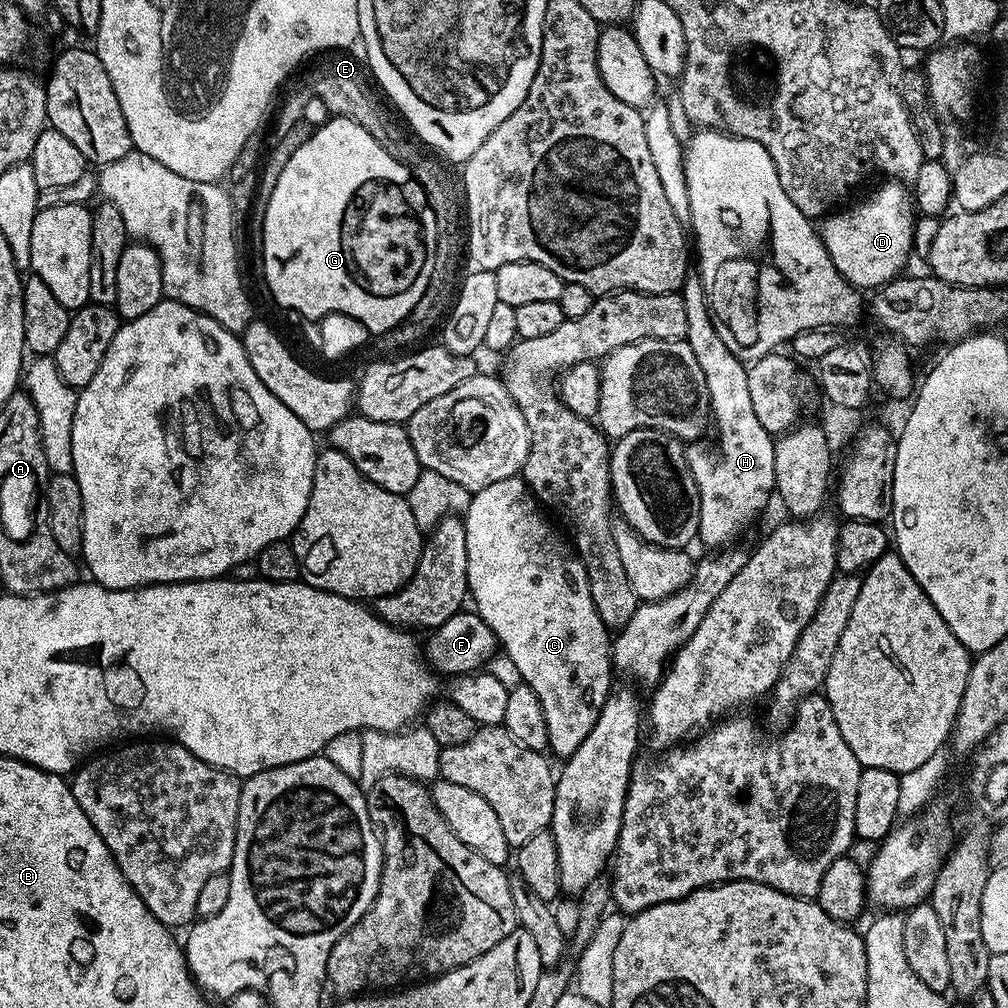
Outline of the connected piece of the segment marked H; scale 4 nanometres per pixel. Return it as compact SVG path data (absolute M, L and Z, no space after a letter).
M690 274L684 280L682 289L686 320L688 322L687 342L706 374L706 390L710 394L712 424L720 439L720 457L717 460L691 461L692 477L702 497L700 502L699 539L712 544L716 536L732 536L747 520L756 516L756 511L773 495L774 478L774 436L767 432L754 414L750 402L750 382L745 361L730 354L730 346L722 342L718 330L714 330L712 315L704 297L704 287L699 275Z

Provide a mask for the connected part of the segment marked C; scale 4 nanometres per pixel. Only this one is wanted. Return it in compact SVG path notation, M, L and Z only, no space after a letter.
M523 475L502 478L502 482L486 486L486 490L471 493L462 519L466 526L468 594L471 603L476 603L473 604L474 610L482 622L494 630L496 643L503 655L508 656L514 666L518 666L521 681L528 684L534 694L538 694L546 714L551 755L559 758L572 756L574 750L582 746L582 738L594 730L594 722L598 722L598 714L608 693L614 688L610 629L604 625L602 618L598 618L598 610L594 610L588 571L571 543L546 515Z

